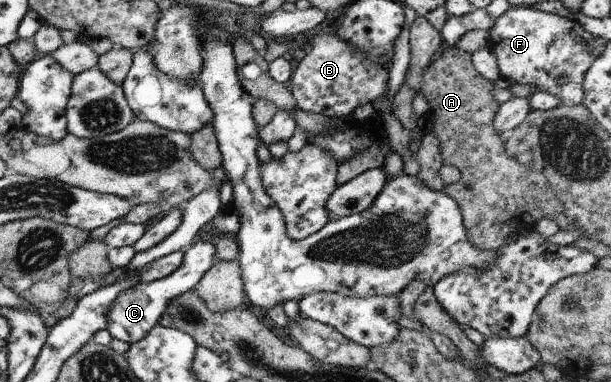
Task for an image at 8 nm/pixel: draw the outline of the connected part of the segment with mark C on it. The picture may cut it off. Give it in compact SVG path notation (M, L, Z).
M197 241L194 243L186 253L183 253L181 267L178 267L176 271L160 280L139 282L116 297L107 314L108 334L111 338L126 342L128 345L138 342L157 324L159 317L165 314L168 301L187 290L192 290L216 261L218 261L216 251L211 242Z

